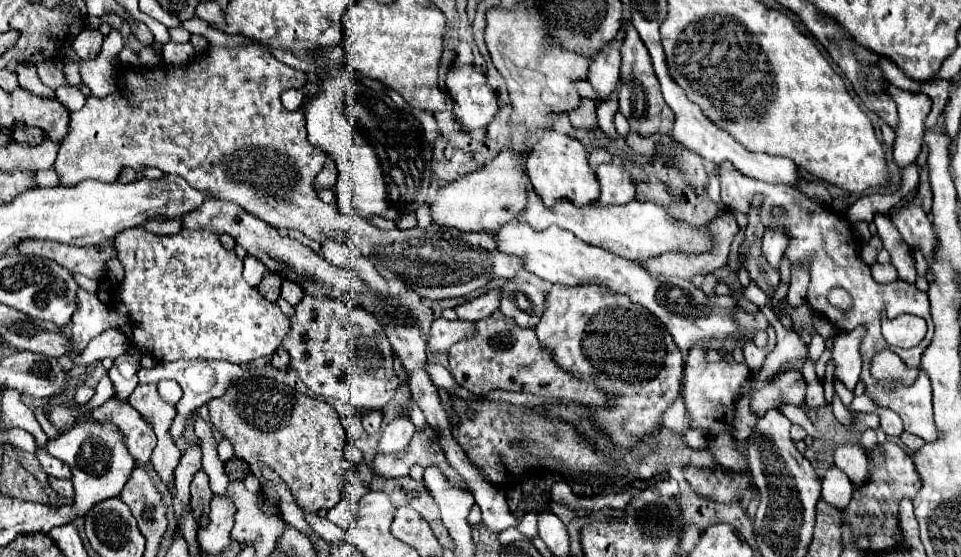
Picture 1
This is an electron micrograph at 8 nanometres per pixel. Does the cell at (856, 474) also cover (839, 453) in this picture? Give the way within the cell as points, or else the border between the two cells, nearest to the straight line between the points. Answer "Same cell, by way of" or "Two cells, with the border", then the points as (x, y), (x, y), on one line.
Same cell, by way of (855, 459)

